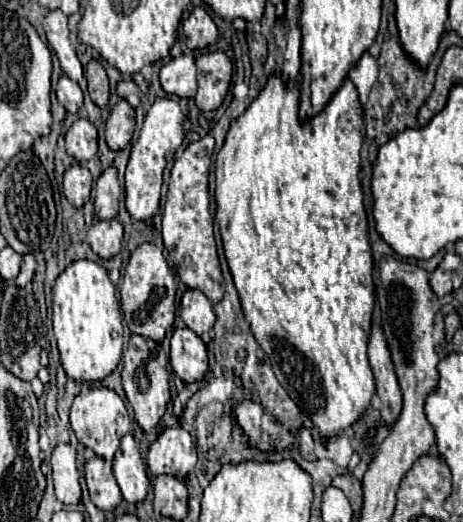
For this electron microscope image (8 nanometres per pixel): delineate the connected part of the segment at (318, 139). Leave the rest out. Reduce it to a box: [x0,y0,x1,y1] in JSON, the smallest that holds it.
[216,75,376,441]

